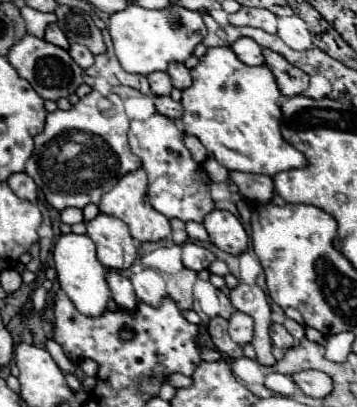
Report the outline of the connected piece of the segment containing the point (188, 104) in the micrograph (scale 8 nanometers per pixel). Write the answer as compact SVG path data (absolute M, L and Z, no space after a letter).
M210 47L204 57L200 57L200 63L192 69L192 87L182 91L182 105L184 105L184 115L180 117L182 131L188 135L196 135L206 151L226 169L234 171L246 171L246 173L262 173L268 177L274 177L280 171L296 169L296 167L306 167L308 161L306 157L294 149L290 143L284 141L280 133L280 121L282 121L282 109L280 109L280 99L282 93L278 89L276 77L270 71L268 65L258 65L250 67L242 63L232 47Z

